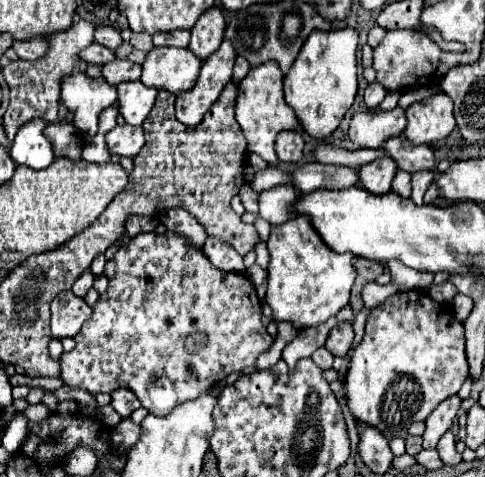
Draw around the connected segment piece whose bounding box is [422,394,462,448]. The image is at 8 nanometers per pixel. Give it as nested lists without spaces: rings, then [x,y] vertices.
[[[454,394],[450,398],[446,398],[428,418],[426,418],[426,430],[424,430],[424,448],[436,448],[438,440],[442,438],[442,434],[452,426],[458,410],[460,410],[460,396]]]

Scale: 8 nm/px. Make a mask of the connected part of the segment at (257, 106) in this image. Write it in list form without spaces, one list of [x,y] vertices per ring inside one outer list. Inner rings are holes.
[[[272,60],[258,64],[250,68],[248,76],[238,84],[238,98],[236,98],[236,120],[246,136],[248,150],[262,156],[268,164],[276,164],[278,156],[274,150],[274,140],[280,130],[292,130],[298,128],[298,118],[294,110],[284,102],[284,90],[282,90],[284,74],[280,66]]]

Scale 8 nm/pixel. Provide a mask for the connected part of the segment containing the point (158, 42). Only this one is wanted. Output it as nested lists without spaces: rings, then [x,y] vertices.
[[[172,30],[172,32],[156,32],[152,36],[154,46],[178,46],[184,48],[190,42],[190,30]]]

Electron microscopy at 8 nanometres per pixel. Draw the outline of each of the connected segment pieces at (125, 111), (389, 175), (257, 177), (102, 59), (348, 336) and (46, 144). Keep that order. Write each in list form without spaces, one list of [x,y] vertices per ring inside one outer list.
[[[140,80],[122,82],[118,86],[120,114],[124,116],[126,124],[132,124],[132,126],[142,124],[148,112],[152,110],[154,100],[156,100],[156,90],[152,86],[144,86]]]
[[[388,154],[380,156],[378,160],[364,164],[360,168],[360,178],[364,178],[362,188],[372,190],[374,194],[386,194],[388,190],[392,190],[392,180],[398,172],[396,160],[390,158]]]
[[[270,166],[262,172],[256,172],[250,186],[252,186],[252,190],[262,192],[262,190],[270,190],[272,186],[280,186],[280,184],[288,184],[288,178],[284,178],[284,172],[280,168]]]
[[[94,42],[84,52],[80,52],[80,58],[90,62],[90,64],[108,64],[108,62],[112,62],[116,58],[116,54],[110,48],[100,46],[100,44]]]
[[[338,322],[326,340],[326,348],[334,354],[334,356],[346,356],[350,346],[354,340],[354,330],[352,330],[352,322]]]
[[[32,118],[30,122],[18,128],[18,134],[10,148],[12,160],[16,164],[24,164],[34,170],[40,170],[54,162],[56,152],[54,152],[54,144],[44,134],[46,128],[48,122],[44,118]]]

